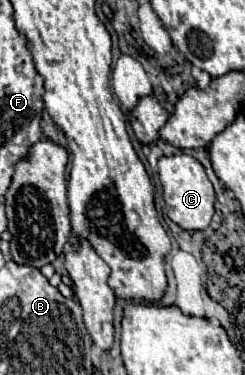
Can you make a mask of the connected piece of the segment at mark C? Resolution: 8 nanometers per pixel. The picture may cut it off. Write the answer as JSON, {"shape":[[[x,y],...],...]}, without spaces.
{"shape":[[[178,153],[178,155],[170,155],[170,157],[164,155],[158,161],[158,175],[160,175],[162,189],[164,189],[168,217],[186,231],[206,229],[214,215],[216,195],[214,195],[214,187],[208,181],[200,161],[188,153]]]}

